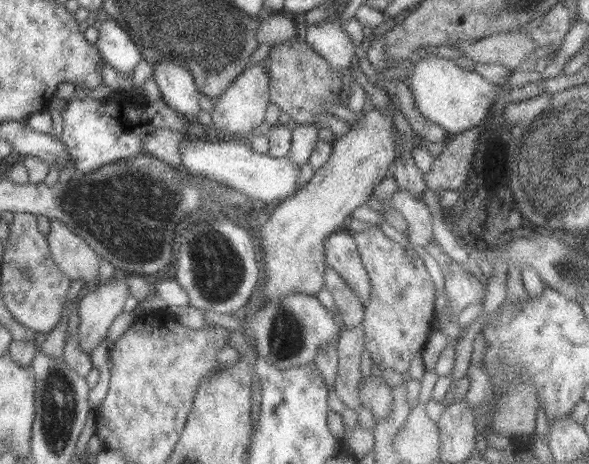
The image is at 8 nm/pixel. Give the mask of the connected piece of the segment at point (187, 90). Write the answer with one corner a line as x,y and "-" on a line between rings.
172,61
152,64
152,79
158,86
160,97
172,111
180,113
182,117
195,119
198,113
198,97
191,73

